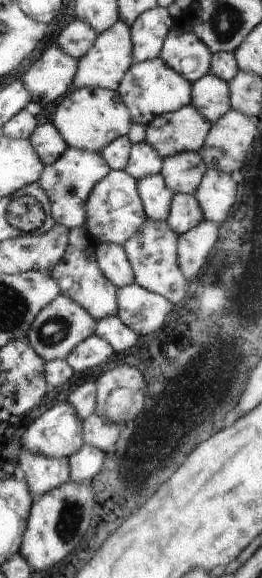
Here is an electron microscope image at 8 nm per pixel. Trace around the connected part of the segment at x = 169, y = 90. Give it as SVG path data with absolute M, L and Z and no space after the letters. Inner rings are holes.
M161 57L133 63L121 79L117 92L121 94L122 101L128 106L129 112L133 114L135 123L145 126L158 116L174 113L190 105L193 97L192 84L189 80L167 66Z

